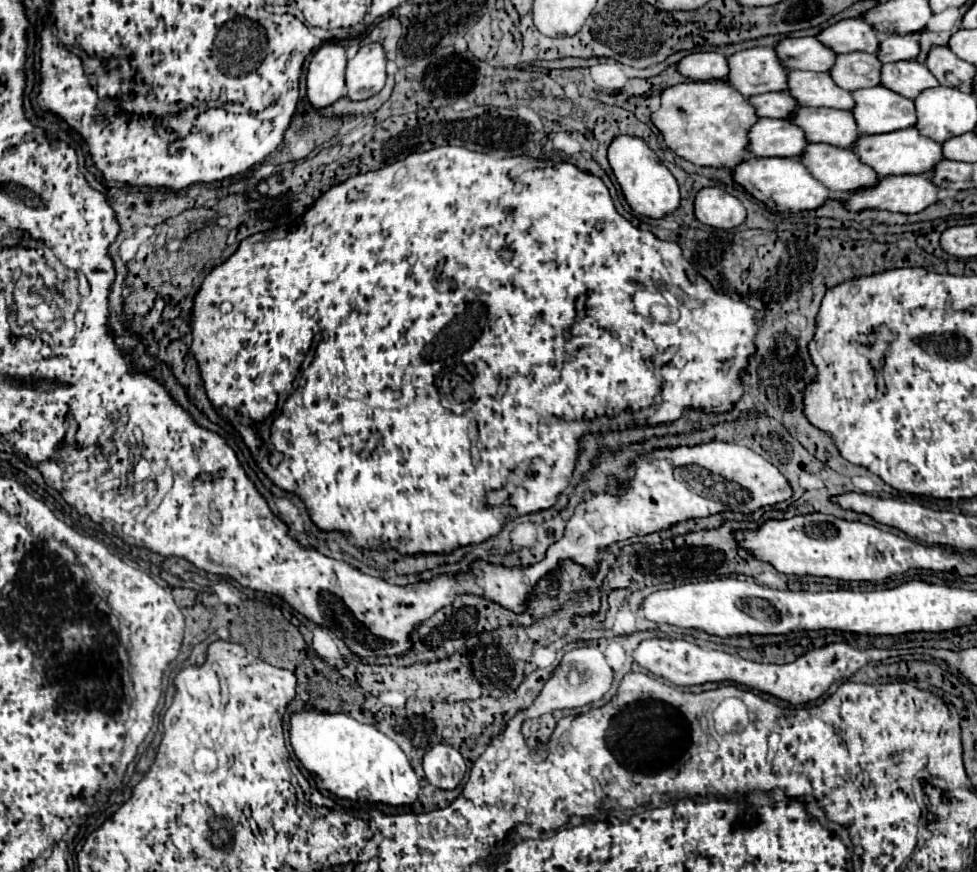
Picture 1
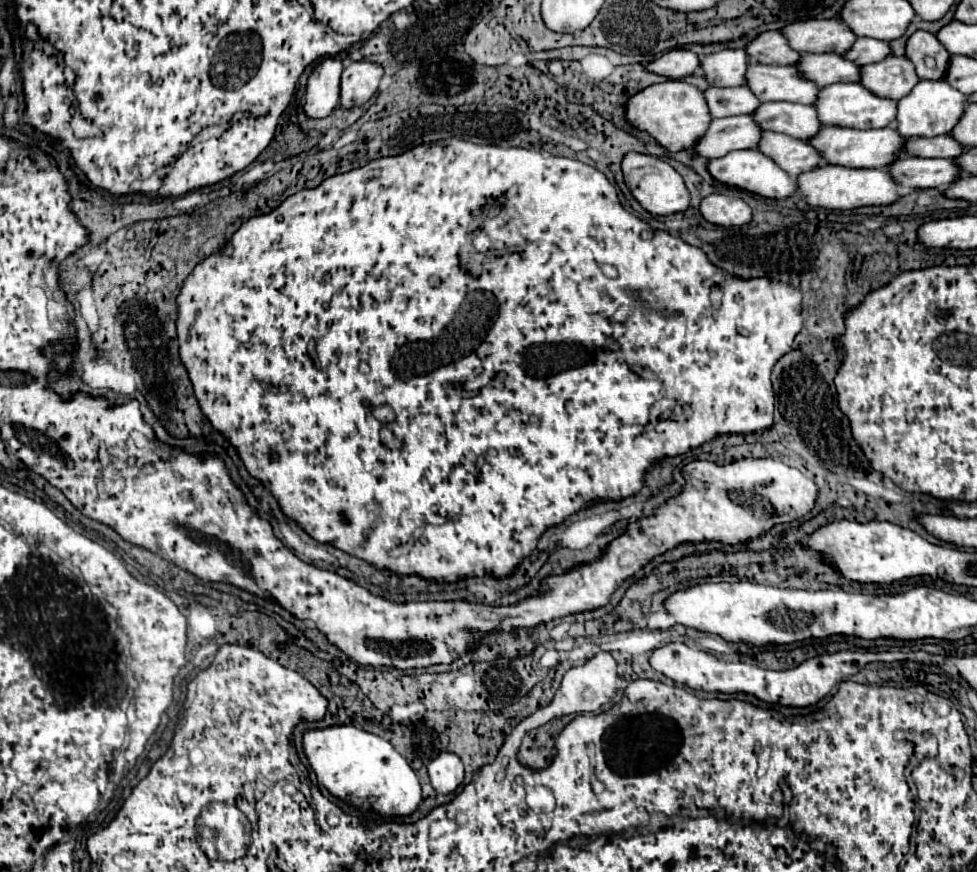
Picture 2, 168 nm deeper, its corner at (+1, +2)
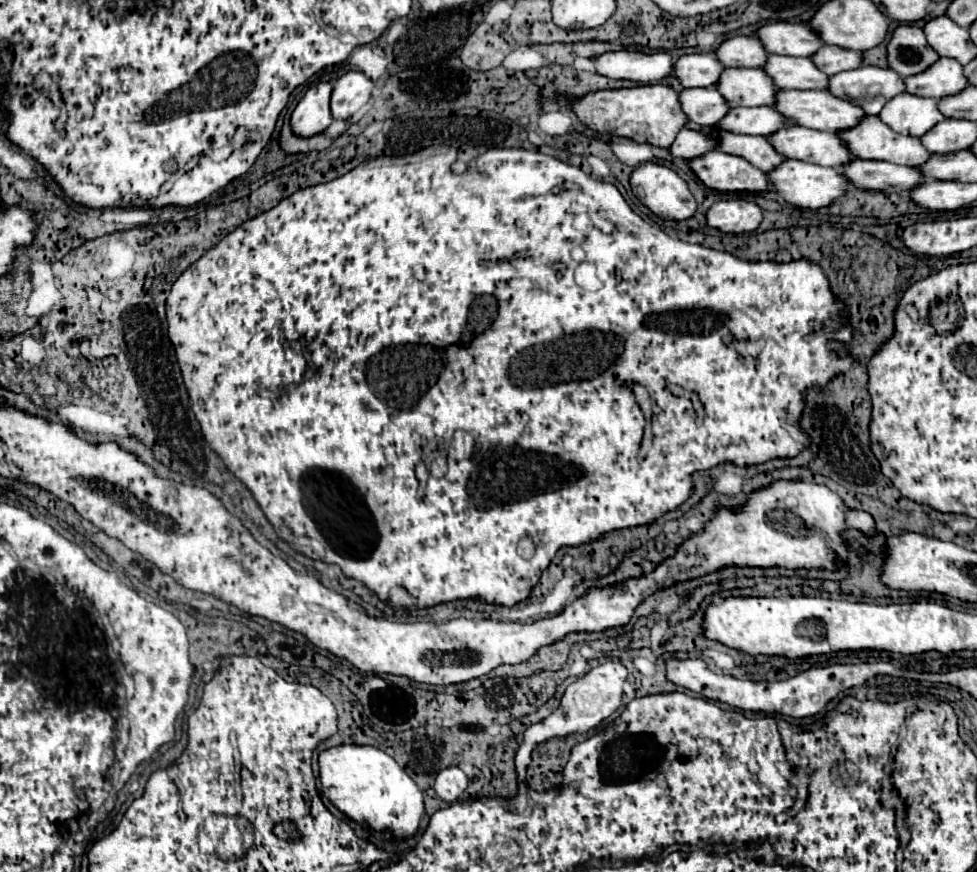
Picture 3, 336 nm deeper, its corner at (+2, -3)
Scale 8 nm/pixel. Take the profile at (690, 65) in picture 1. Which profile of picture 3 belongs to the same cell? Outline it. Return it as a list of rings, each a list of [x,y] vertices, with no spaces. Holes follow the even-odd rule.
[[[616,51],[594,57],[600,75],[612,79],[630,79],[636,83],[658,83],[674,73],[674,59],[660,51],[654,55],[644,55],[638,51]]]

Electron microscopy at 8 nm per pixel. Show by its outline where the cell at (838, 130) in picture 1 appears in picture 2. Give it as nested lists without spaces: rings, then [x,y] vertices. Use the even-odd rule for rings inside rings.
[[[763,102],[751,116],[761,130],[781,132],[799,140],[809,140],[823,126],[813,106],[793,102]]]

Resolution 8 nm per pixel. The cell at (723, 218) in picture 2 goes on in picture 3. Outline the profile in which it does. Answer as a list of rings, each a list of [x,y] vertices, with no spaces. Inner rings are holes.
[[[744,199],[716,201],[706,213],[706,221],[724,233],[748,233],[760,225],[762,211],[756,203]]]

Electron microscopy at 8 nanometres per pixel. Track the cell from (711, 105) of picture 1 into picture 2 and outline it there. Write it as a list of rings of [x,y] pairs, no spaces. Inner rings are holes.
[[[665,80],[633,94],[625,104],[625,120],[631,126],[651,134],[669,152],[679,152],[695,146],[697,138],[701,138],[701,134],[709,128],[711,116],[705,106],[703,92],[697,86],[683,80]]]

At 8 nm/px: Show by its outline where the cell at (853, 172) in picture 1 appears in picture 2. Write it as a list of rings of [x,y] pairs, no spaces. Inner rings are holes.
[[[769,130],[761,134],[759,150],[765,156],[769,156],[779,168],[783,168],[791,178],[797,178],[801,172],[807,172],[817,168],[819,164],[825,164],[819,152],[807,142],[791,138],[787,134],[769,132]]]

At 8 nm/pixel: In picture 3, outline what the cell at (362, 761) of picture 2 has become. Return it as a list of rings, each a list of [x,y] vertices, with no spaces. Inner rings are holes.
[[[338,745],[318,755],[322,793],[356,823],[368,823],[376,833],[390,831],[394,837],[416,833],[424,815],[422,791],[410,775],[384,751],[370,745]]]

